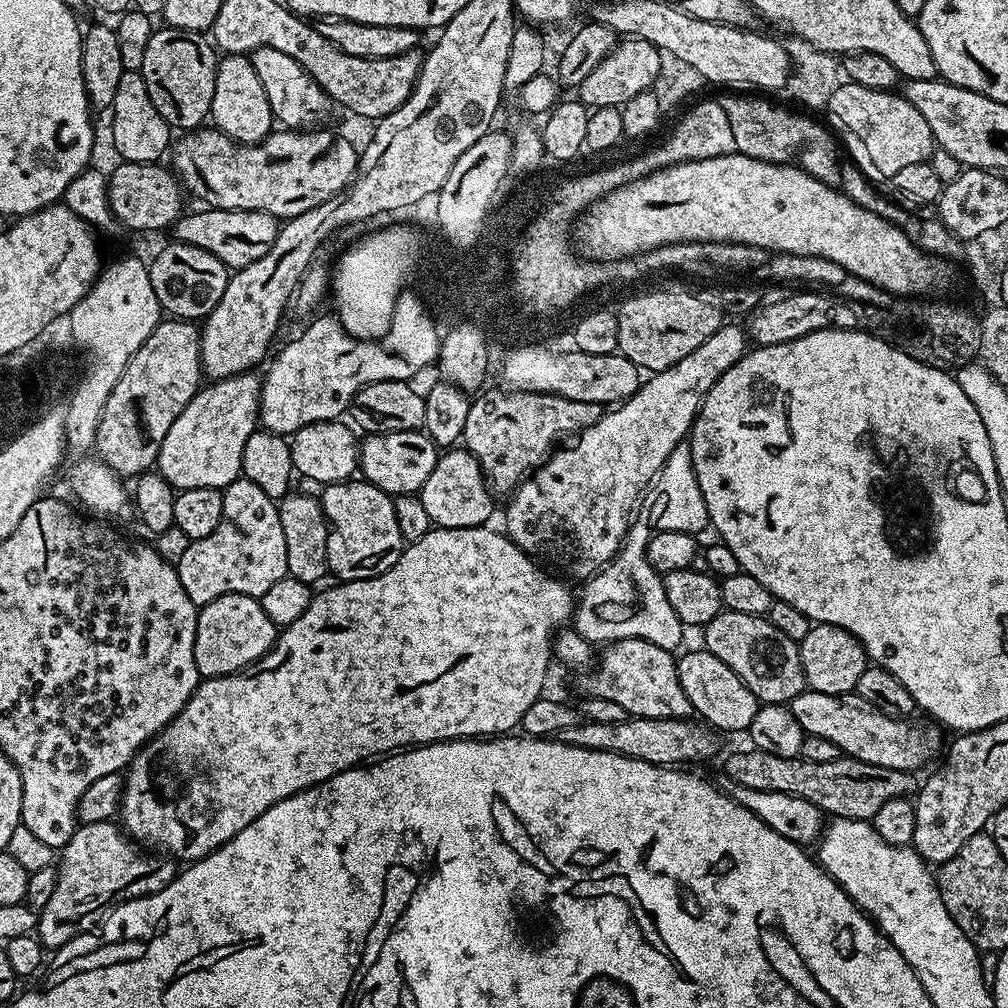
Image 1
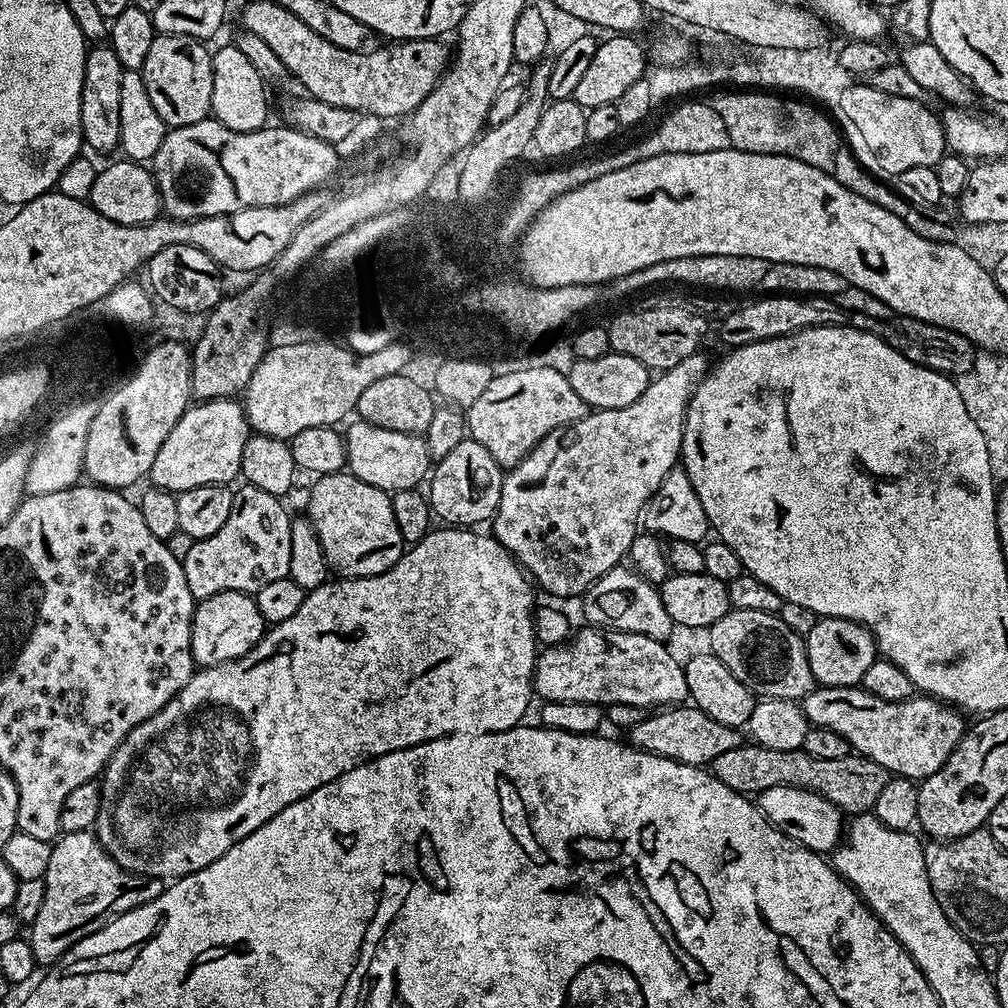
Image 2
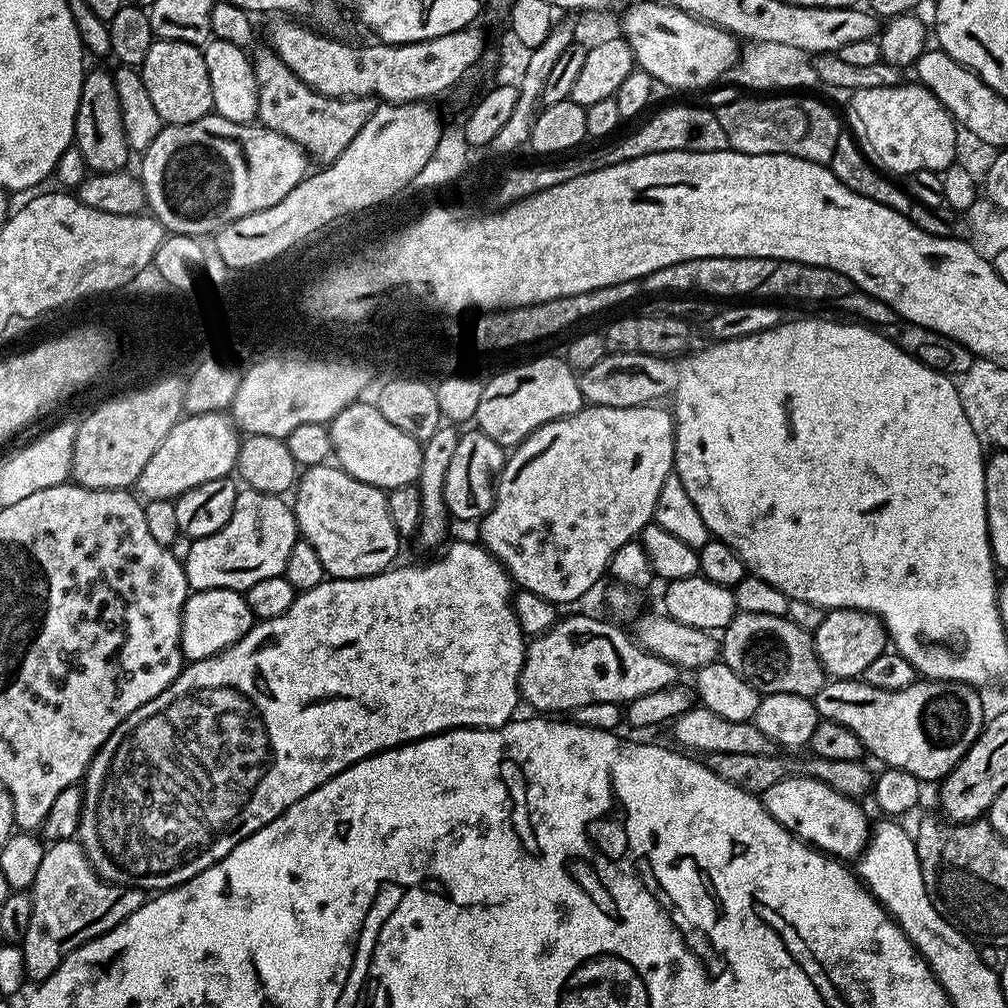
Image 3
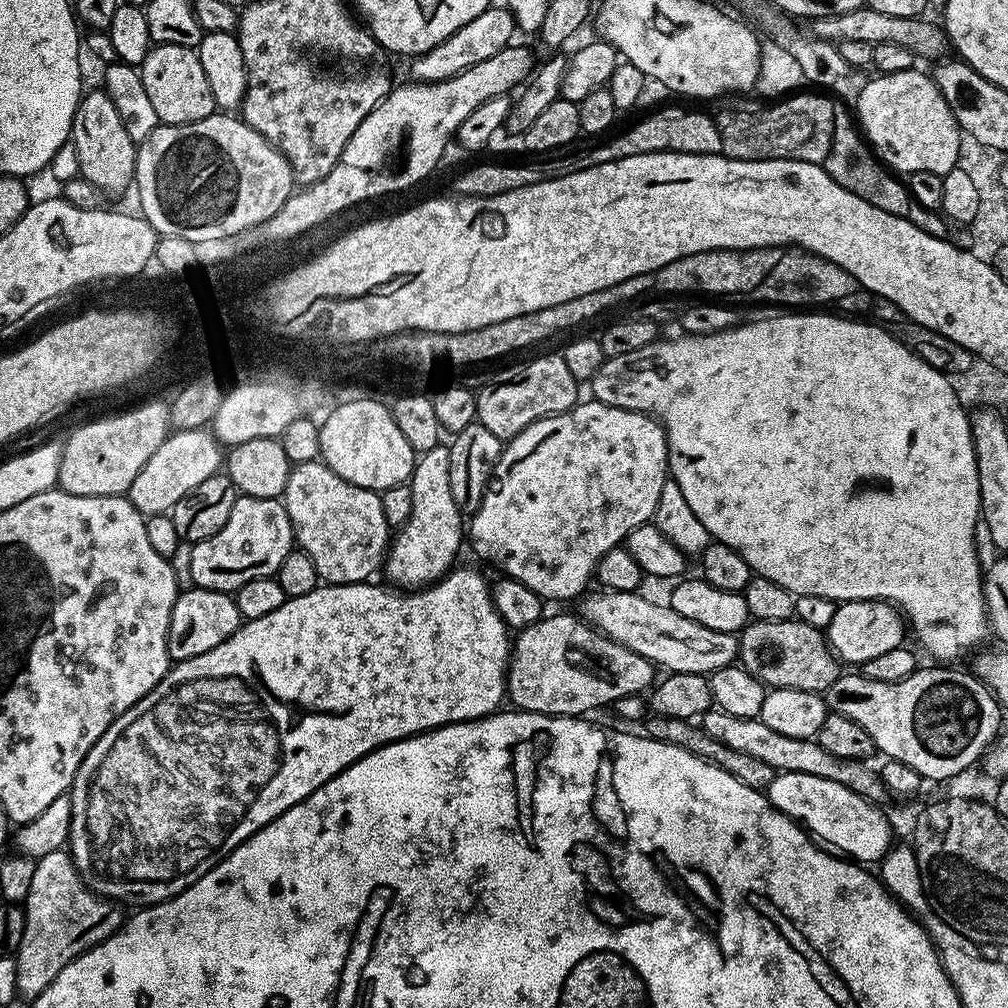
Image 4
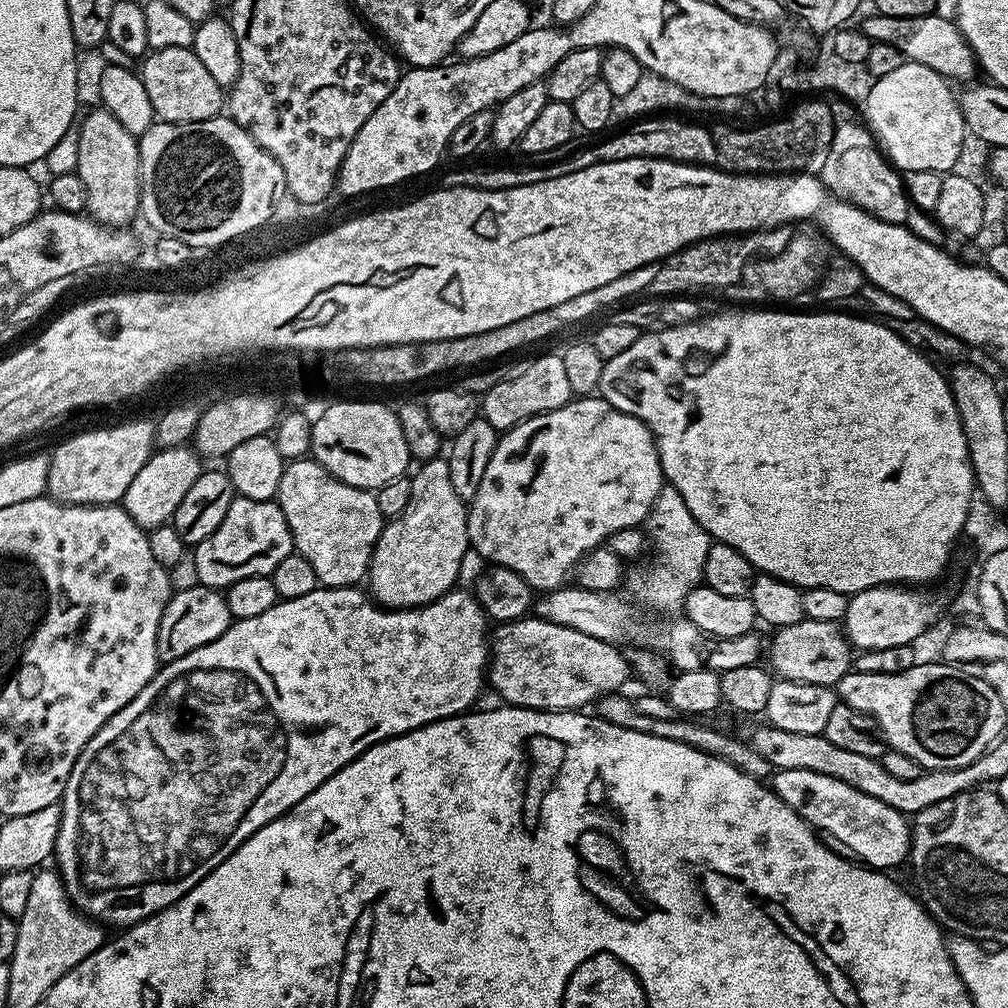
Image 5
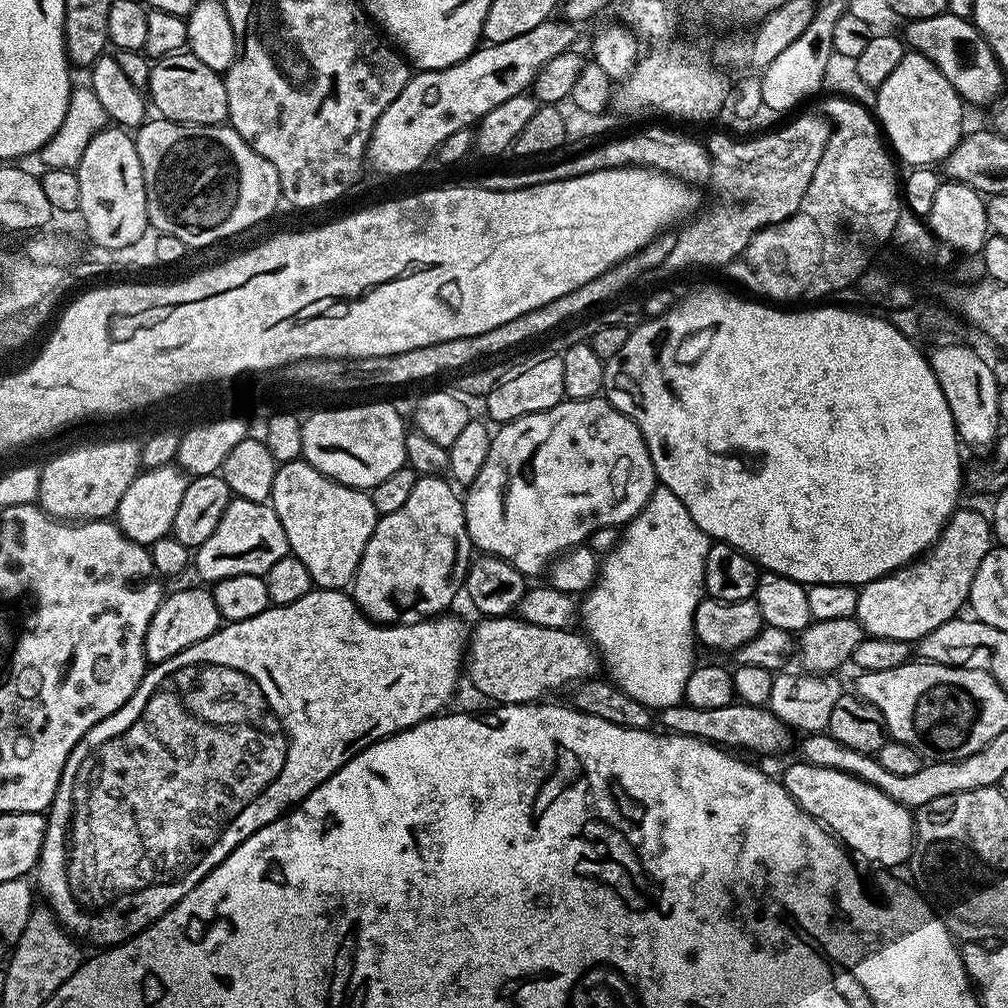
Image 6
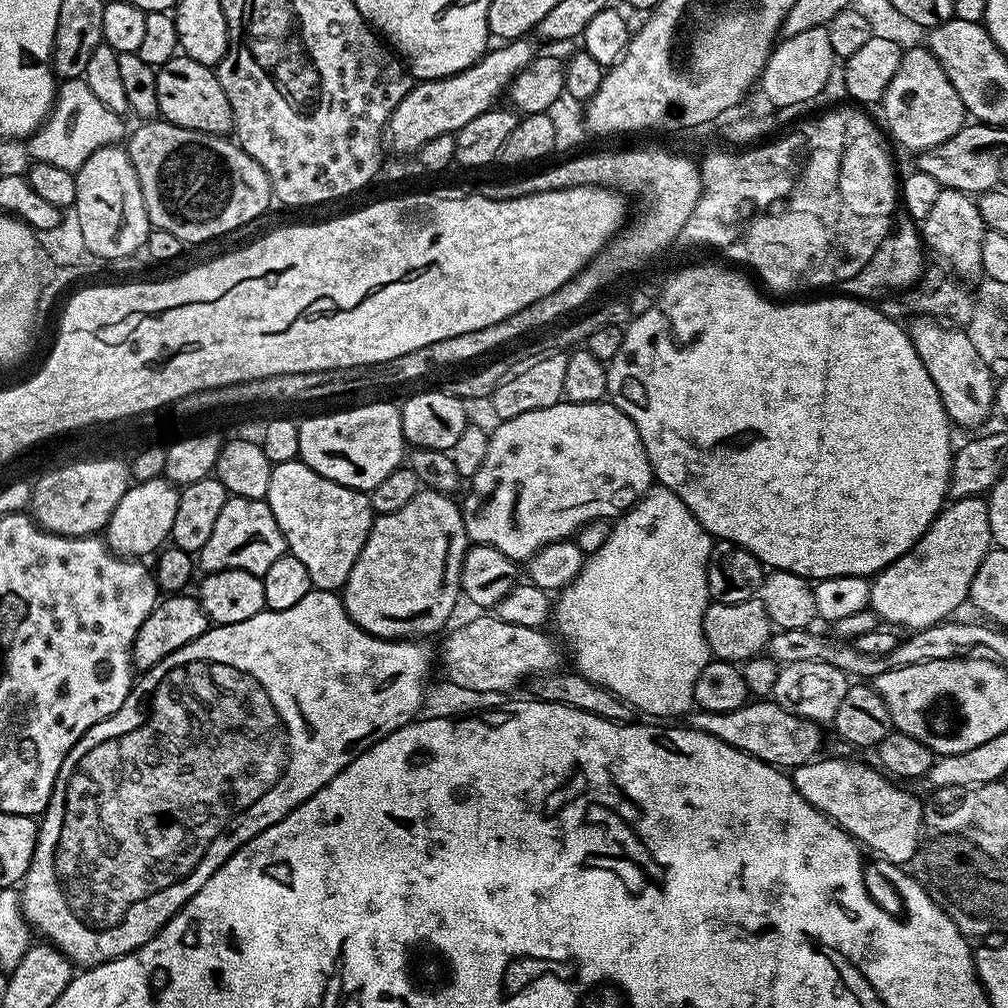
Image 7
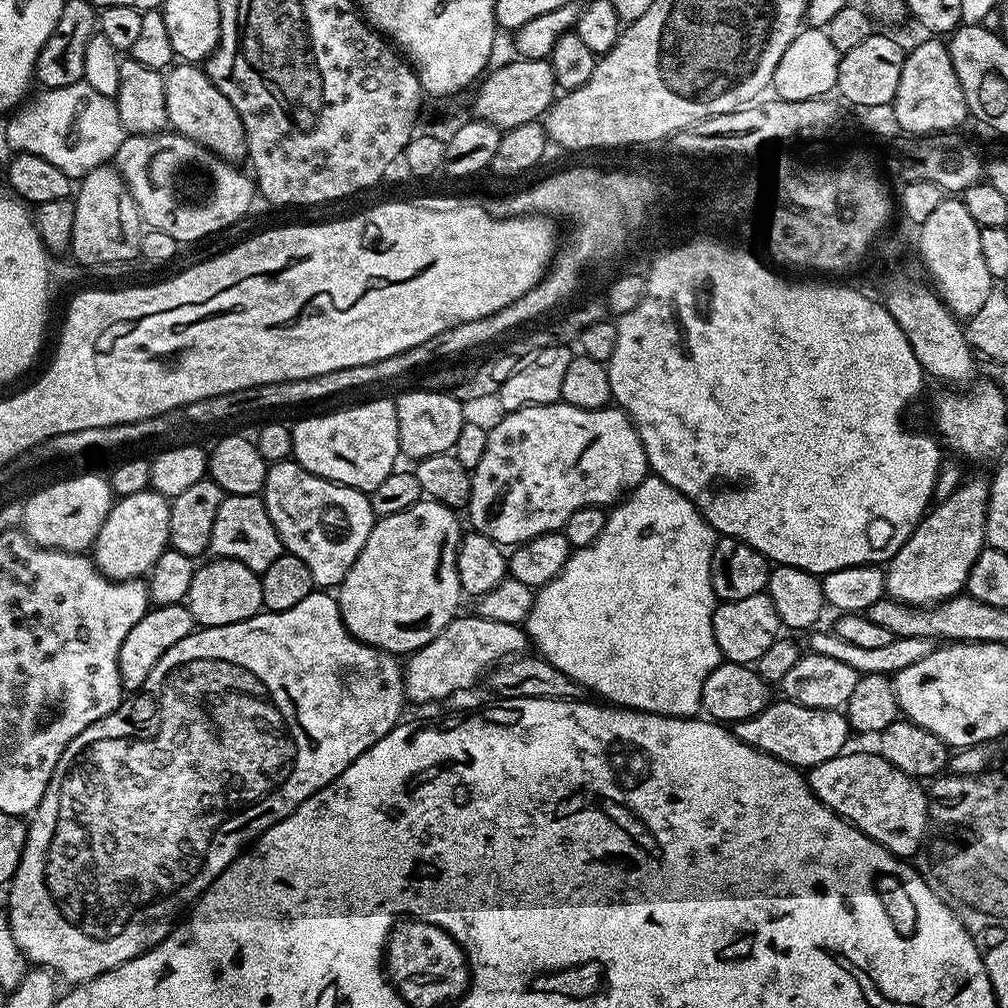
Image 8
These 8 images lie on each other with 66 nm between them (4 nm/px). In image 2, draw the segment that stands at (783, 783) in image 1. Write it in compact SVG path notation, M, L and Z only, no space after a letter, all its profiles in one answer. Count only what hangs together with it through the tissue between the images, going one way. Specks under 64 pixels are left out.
M742 742L734 750L718 754L710 771L730 786L730 790L742 792L749 798L759 797L762 790L774 786L794 786L822 794L822 798L834 802L845 814L871 813L890 778L890 773L878 766L878 762L859 754L849 754L846 758L814 758L814 754L803 748L770 750L755 742Z

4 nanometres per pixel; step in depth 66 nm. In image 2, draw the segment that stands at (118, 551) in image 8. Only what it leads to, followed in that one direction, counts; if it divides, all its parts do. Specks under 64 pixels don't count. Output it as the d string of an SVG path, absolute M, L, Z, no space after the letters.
M221 398L197 403L189 407L180 415L180 421L172 427L170 434L162 442L158 454L152 463L150 480L153 480L157 489L179 494L207 484L227 485L228 480L238 476L240 472L240 459L244 449L244 441L250 435L250 425L246 419L246 412L243 407L236 405L237 401L232 398Z

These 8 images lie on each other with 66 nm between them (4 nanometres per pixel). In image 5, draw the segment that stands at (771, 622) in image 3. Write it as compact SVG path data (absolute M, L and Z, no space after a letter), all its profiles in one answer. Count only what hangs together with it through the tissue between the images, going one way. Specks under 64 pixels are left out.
M805 618L794 622L794 626L775 629L771 635L772 641L769 639L766 644L766 664L779 679L830 688L853 671L853 661L844 660L850 653L850 645L837 622L814 622Z

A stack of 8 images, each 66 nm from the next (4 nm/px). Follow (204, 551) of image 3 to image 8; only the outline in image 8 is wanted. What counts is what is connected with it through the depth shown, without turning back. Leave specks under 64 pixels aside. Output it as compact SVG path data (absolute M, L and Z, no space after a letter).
M225 495L222 506L218 506L218 518L214 518L208 552L216 558L237 560L257 574L265 572L281 556L280 535L274 530L274 522L270 522L270 514L259 495Z

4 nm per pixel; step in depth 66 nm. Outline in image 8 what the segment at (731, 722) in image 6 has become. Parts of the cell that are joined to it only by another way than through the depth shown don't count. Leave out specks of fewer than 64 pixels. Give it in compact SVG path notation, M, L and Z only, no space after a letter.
M783 698L773 699L757 716L739 720L731 725L730 730L739 740L746 742L746 746L754 746L758 751L801 770L830 762L830 758L841 755L849 747L850 729L843 711L818 710L814 706L802 706Z

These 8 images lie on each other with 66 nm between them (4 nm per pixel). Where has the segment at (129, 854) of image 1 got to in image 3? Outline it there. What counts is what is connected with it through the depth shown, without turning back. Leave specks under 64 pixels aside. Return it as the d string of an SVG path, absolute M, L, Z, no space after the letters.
M71 838L69 840L53 840L45 847L44 853L42 854L42 862L38 866L38 874L34 878L32 887L30 889L30 895L32 898L32 913L30 914L30 926L26 926L26 934L22 941L22 947L24 949L24 961L26 962L26 970L28 971L28 980L32 982L39 982L50 978L50 974L54 974L58 969L61 968L64 961L71 957L72 952L76 948L82 947L86 941L92 940L96 936L102 935L103 932L109 932L114 926L125 920L130 914L134 914L134 910L141 908L146 899L146 892L143 887L140 886L124 886L128 888L119 888L116 884L107 884L98 873L92 869L92 864L88 861L89 853L86 851L83 844L80 843L79 839Z

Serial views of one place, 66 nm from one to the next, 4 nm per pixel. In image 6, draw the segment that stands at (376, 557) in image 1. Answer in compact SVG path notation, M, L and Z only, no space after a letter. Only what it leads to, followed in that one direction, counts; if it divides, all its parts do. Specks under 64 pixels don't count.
M301 458L277 467L270 503L286 530L289 553L306 566L313 585L317 589L347 589L378 519L371 495L323 476Z

